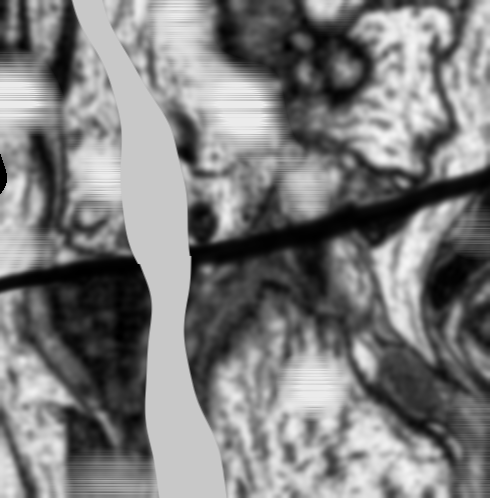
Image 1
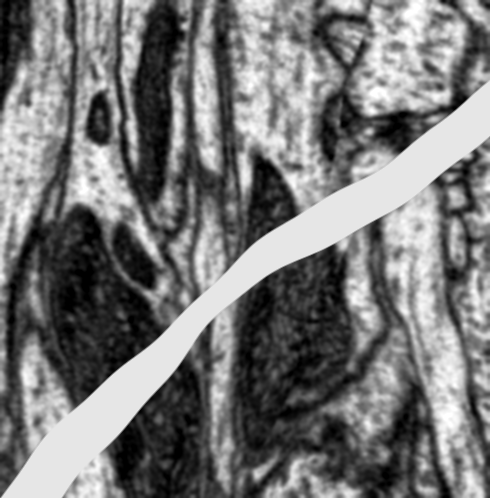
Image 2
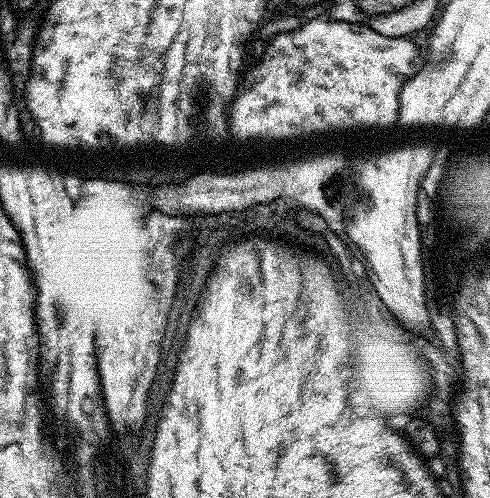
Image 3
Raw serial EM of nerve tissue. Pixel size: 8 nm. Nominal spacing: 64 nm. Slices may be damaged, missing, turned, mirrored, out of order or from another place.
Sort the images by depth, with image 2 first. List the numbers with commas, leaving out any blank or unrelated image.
2, 1, 3

